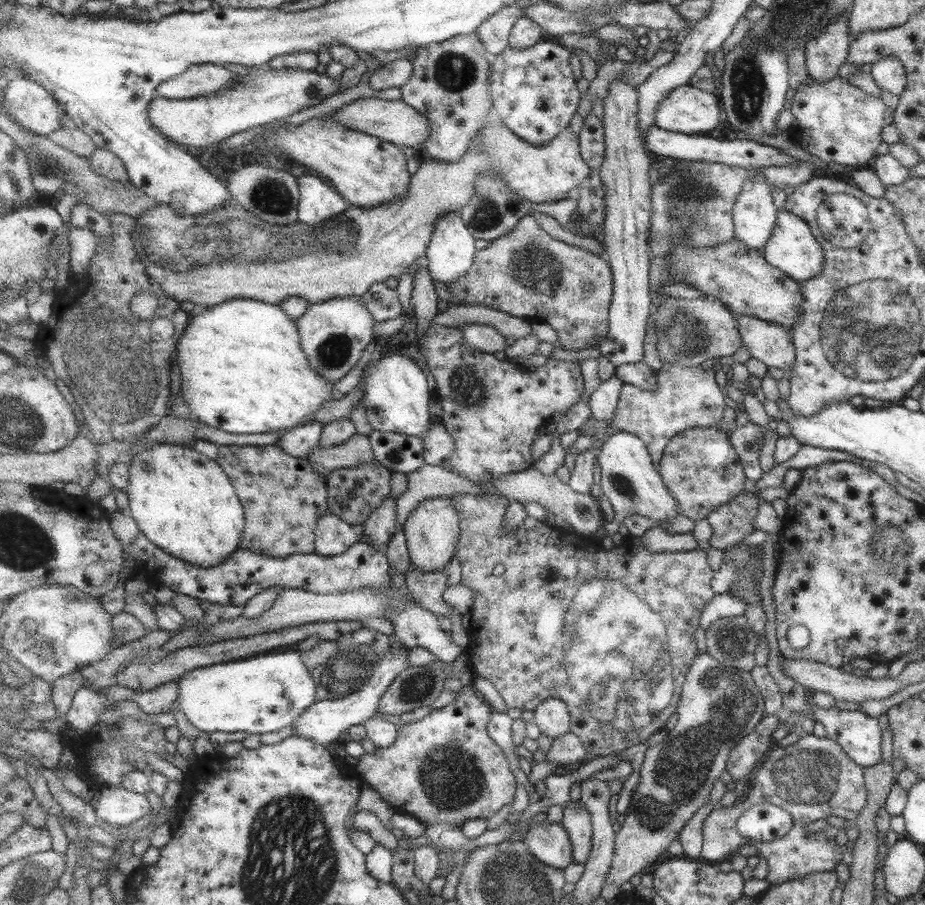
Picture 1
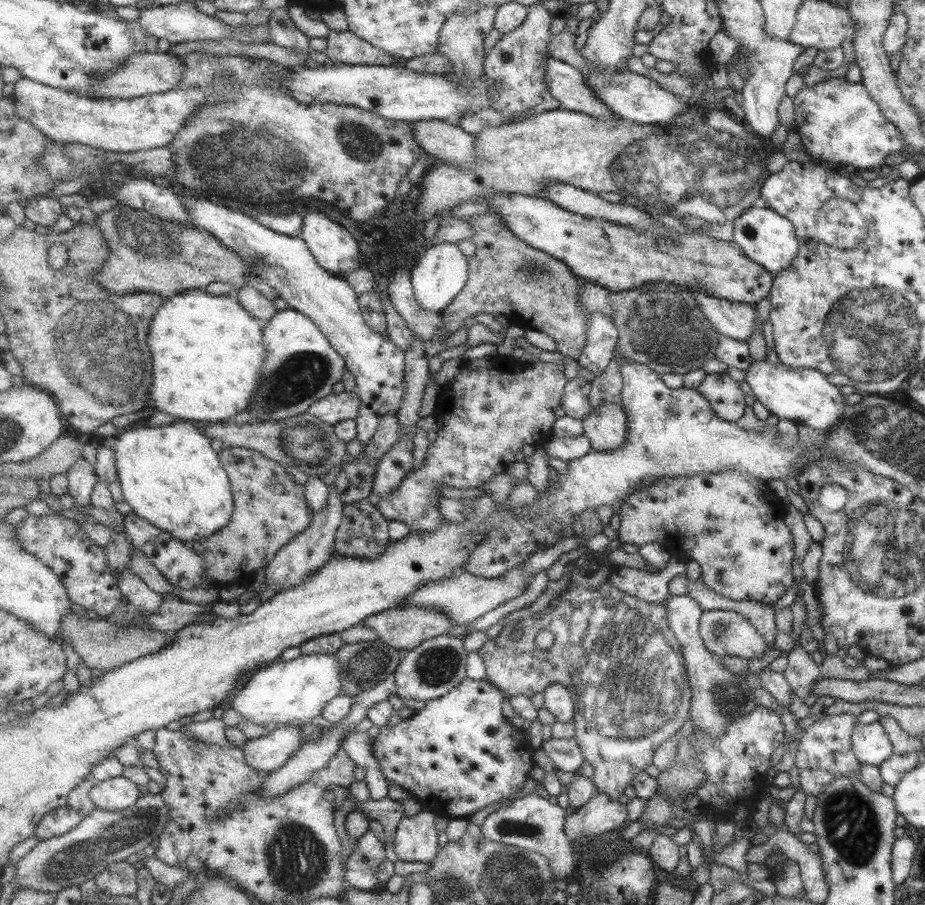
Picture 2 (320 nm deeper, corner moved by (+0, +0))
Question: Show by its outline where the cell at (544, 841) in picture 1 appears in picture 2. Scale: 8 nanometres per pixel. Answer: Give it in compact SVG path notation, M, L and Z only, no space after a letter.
M598 793L575 816L566 818L565 834L574 845L579 837L593 838L605 832L621 831L629 822L629 810L625 803Z

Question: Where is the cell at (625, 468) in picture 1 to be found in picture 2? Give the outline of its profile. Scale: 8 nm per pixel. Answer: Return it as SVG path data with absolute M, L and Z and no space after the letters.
M605 403L596 411L584 418L584 436L589 438L592 449L595 452L613 452L619 448L625 448L629 442L628 413L624 407L618 404Z

